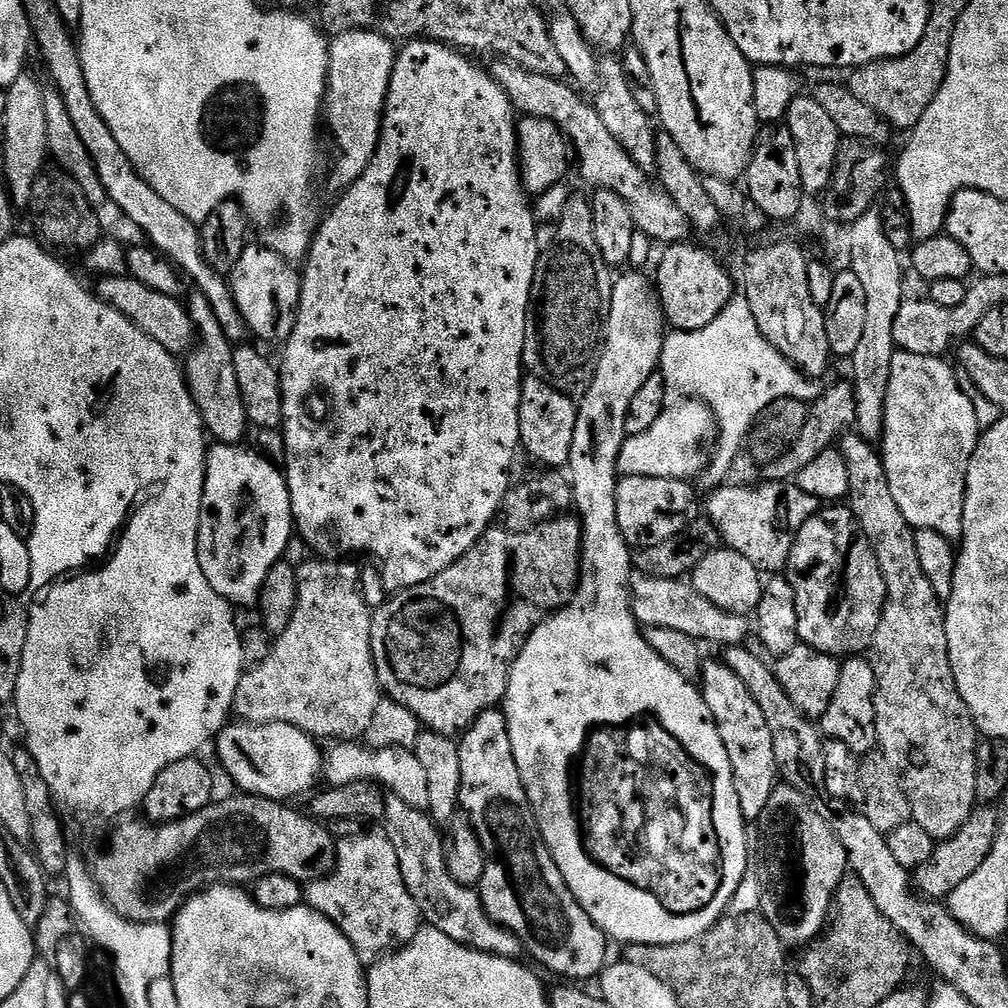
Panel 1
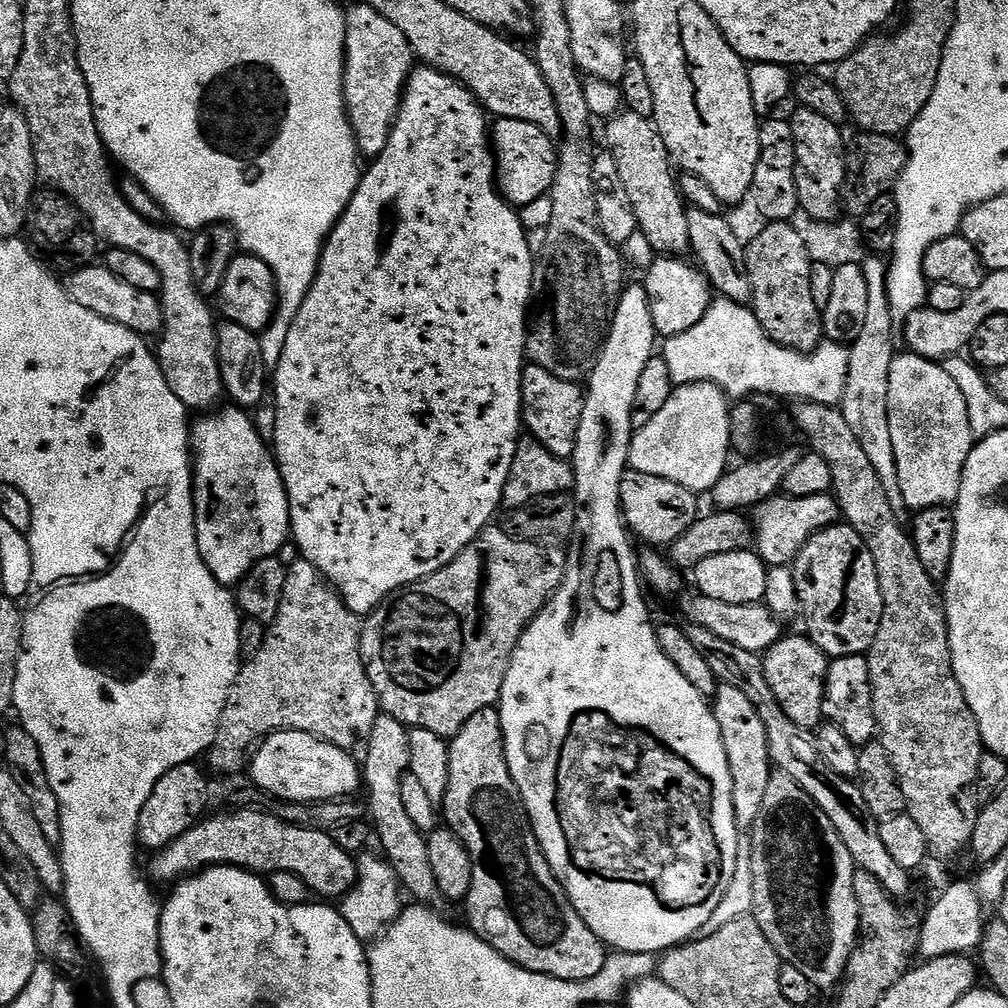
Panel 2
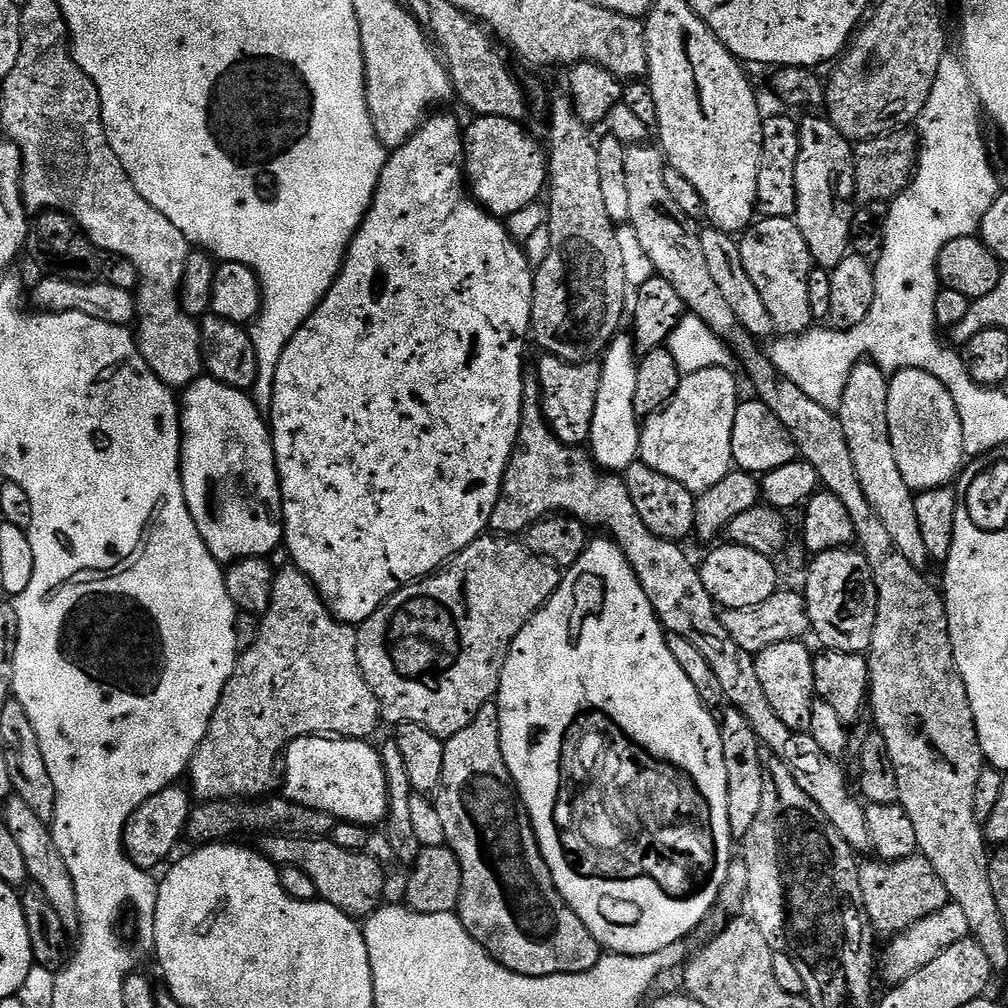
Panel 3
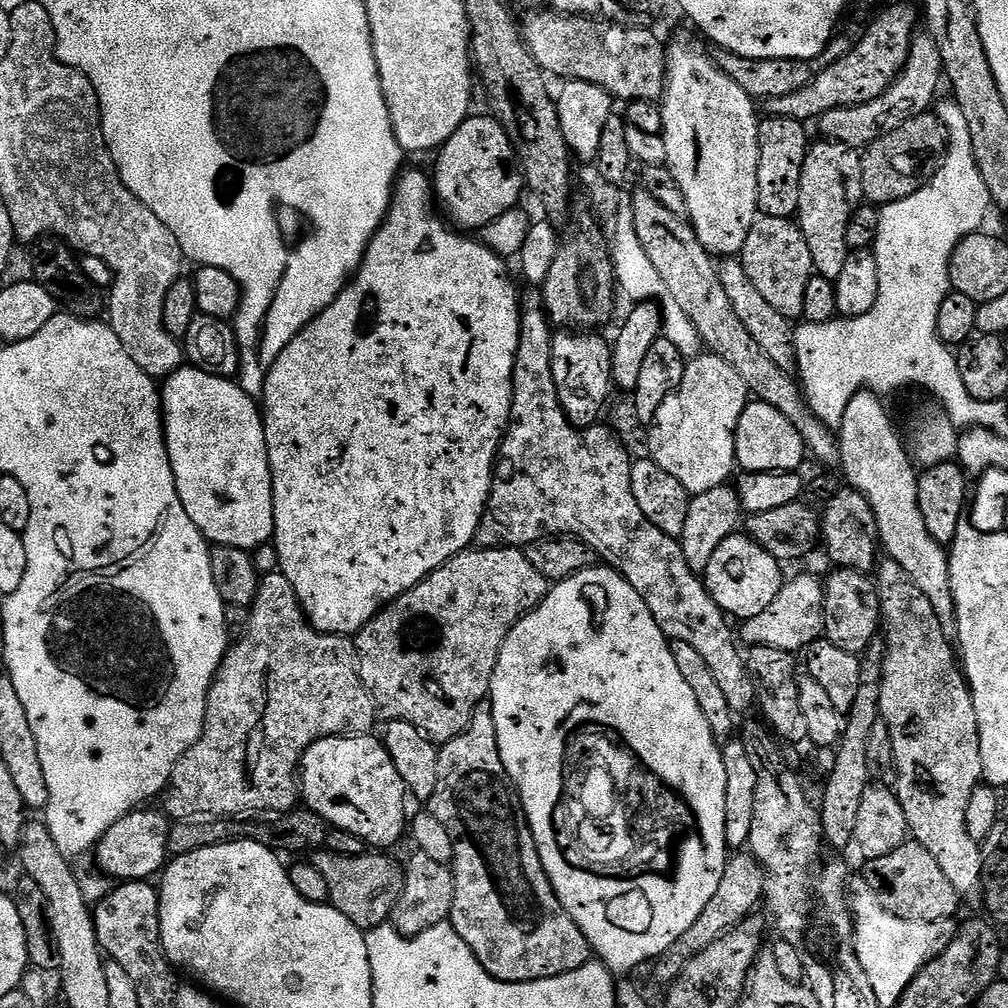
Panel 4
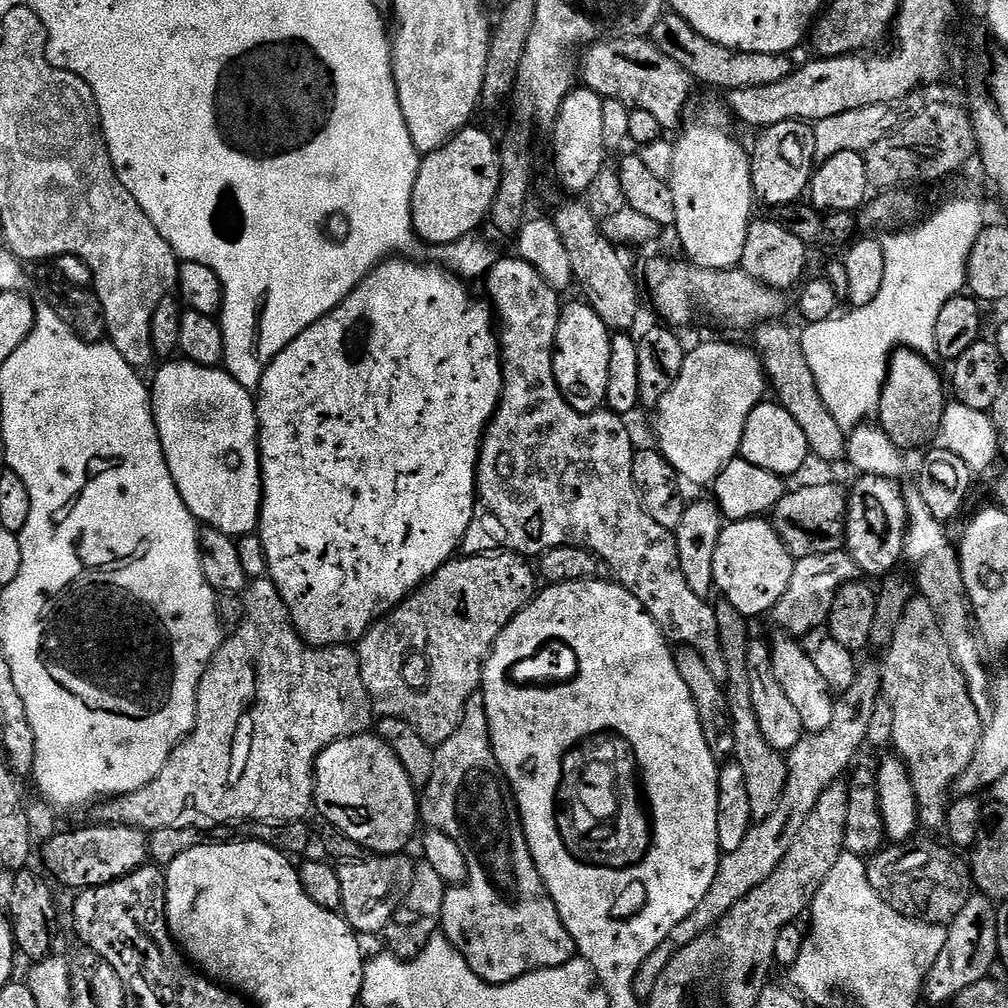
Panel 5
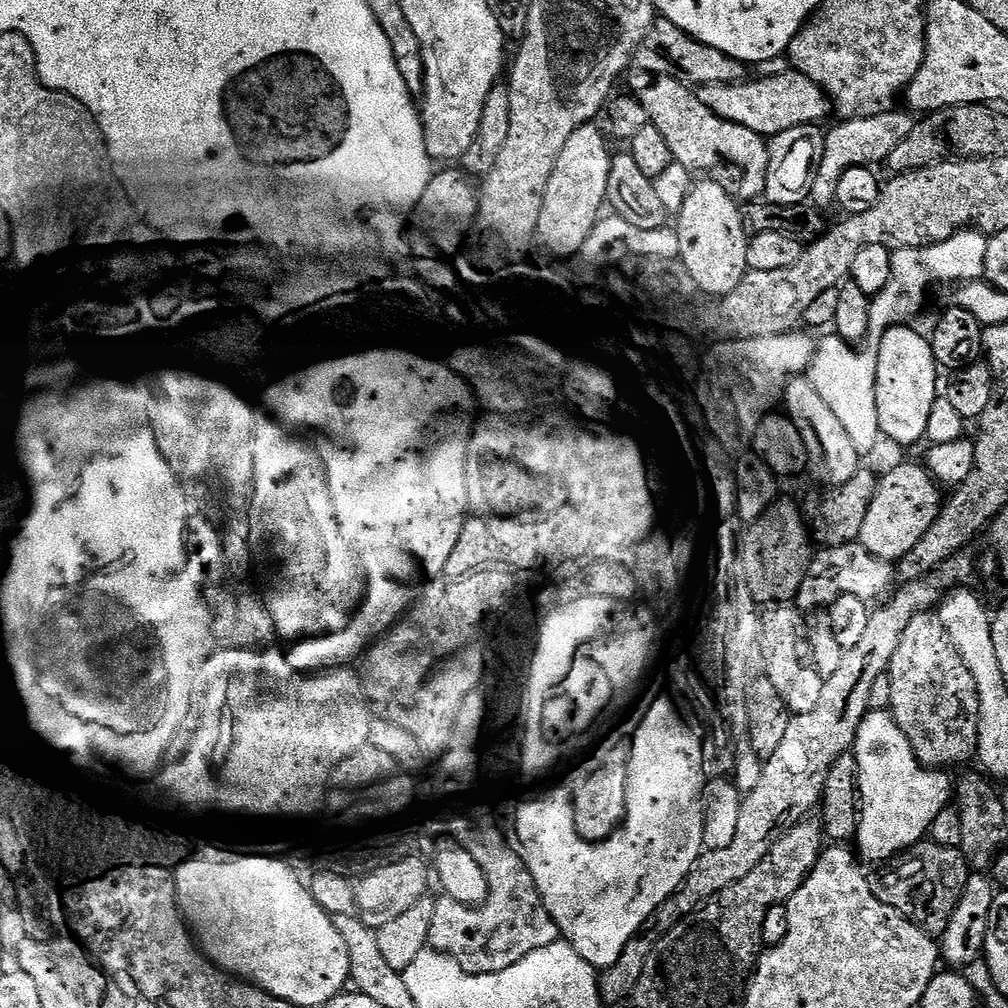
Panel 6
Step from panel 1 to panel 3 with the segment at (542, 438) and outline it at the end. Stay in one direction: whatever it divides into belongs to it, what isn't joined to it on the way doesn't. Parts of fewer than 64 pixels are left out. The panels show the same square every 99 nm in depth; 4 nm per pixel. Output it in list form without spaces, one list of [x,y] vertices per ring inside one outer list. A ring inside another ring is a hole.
[[[545,355],[543,359],[538,383],[542,389],[544,419],[548,421],[556,439],[561,443],[569,446],[583,445],[592,429],[601,365],[596,362],[568,364],[557,356],[549,355]]]

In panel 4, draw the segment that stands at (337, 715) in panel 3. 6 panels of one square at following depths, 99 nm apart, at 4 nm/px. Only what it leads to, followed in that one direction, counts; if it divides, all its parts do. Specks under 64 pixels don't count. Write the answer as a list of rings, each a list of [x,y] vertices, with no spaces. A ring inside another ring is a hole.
[[[273,570],[272,573],[261,575],[260,589],[250,609],[252,617],[248,620],[248,629],[240,641],[233,643],[224,655],[220,669],[216,672],[216,679],[212,681],[212,688],[208,692],[208,709],[204,719],[204,729],[198,738],[198,742],[177,762],[172,770],[172,780],[168,783],[166,795],[163,797],[163,811],[169,821],[183,822],[194,820],[203,822],[205,820],[222,820],[225,818],[244,818],[247,812],[277,812],[283,814],[293,811],[298,804],[298,769],[304,752],[314,742],[318,742],[323,736],[354,736],[357,734],[368,734],[373,731],[372,723],[378,720],[376,703],[364,683],[360,681],[360,666],[356,658],[355,643],[347,636],[331,636],[325,632],[319,632],[308,621],[304,607],[300,599],[296,597],[294,586],[284,577],[283,572]]]

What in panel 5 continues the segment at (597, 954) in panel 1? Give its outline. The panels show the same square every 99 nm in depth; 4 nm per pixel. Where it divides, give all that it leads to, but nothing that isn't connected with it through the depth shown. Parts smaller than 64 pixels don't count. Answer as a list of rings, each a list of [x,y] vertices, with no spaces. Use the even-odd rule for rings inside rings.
[[[477,694],[468,699],[458,730],[454,730],[454,734],[450,734],[450,738],[446,738],[446,742],[435,749],[435,754],[434,774],[430,774],[430,782],[418,796],[419,819],[423,823],[425,820],[431,831],[454,838],[458,850],[462,850],[469,865],[476,867],[477,864],[480,868],[488,868],[492,864],[492,872],[469,871],[468,879],[463,884],[449,887],[445,891],[440,919],[442,935],[462,954],[473,974],[486,984],[509,984],[528,972],[557,968],[577,959],[574,938],[566,930],[548,887],[544,885],[540,872],[536,869],[536,857],[528,846],[520,820],[520,809],[516,807],[516,797],[511,791],[505,790],[506,784],[492,749],[492,735],[483,695]],[[479,828],[488,835],[481,840],[472,836]],[[504,828],[512,828],[512,862],[508,862],[504,850],[496,850],[498,842],[504,846],[504,842],[508,840]]]

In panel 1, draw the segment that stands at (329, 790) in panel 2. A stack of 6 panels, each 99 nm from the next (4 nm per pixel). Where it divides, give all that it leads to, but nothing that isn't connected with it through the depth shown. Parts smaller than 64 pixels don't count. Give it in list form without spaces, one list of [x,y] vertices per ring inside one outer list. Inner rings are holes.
[[[232,722],[214,741],[221,766],[241,793],[281,802],[295,801],[292,800],[295,796],[311,793],[317,787],[316,779],[319,781],[322,776],[322,748],[320,752],[319,746],[313,737],[293,724]]]

